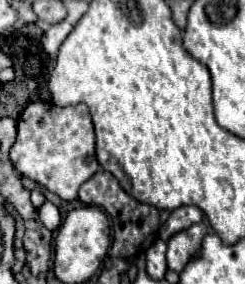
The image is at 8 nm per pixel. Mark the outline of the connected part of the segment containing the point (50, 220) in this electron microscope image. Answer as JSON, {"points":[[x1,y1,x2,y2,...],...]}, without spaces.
{"points":[[45,201,37,211,39,211,39,219,41,219,41,223,43,223,49,231,55,231,55,229,59,227,59,223,61,223,61,215,59,215,59,209,57,209,51,201]]}

